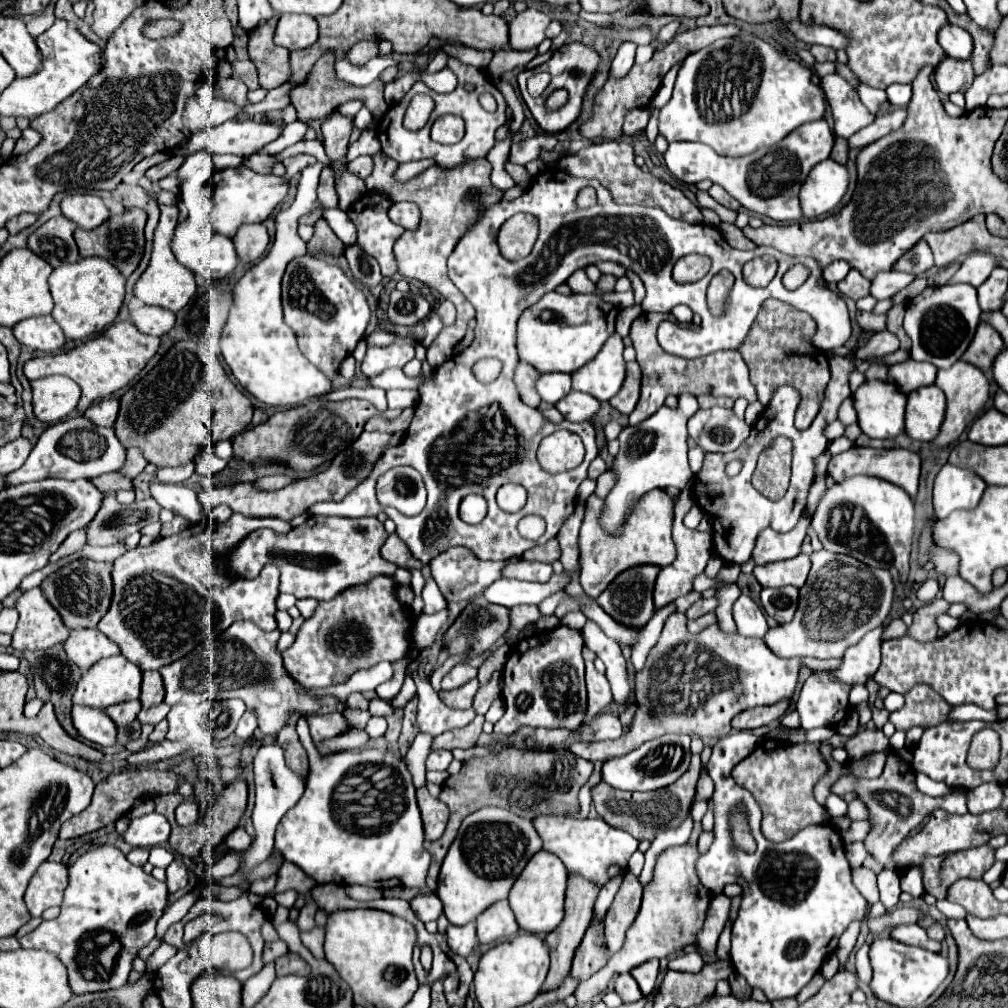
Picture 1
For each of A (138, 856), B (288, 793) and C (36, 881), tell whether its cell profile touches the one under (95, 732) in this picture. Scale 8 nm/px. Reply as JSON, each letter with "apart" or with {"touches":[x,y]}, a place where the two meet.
{"A":"apart","B":"apart","C":"apart"}

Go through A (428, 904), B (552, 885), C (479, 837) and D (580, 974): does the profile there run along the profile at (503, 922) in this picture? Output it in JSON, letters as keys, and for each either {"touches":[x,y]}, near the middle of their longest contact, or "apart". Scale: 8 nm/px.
{"A":"apart","B":{"touches":[514,915]},"C":{"touches":[489,906]},"D":"apart"}

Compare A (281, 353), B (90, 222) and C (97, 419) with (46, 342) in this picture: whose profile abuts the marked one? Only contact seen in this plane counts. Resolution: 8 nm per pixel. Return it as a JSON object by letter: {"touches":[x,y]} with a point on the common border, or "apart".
{"A":"apart","B":"apart","C":"apart"}

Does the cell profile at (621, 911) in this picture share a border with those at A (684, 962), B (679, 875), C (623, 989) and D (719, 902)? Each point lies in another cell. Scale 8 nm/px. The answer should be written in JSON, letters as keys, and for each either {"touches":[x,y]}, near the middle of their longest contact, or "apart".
{"A":"apart","B":{"touches":[632,923]},"C":"apart","D":"apart"}

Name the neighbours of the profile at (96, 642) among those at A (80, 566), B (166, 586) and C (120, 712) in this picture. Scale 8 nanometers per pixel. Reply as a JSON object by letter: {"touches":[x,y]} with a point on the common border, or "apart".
{"A":{"touches":[83,628]},"B":{"touches":[110,639]},"C":"apart"}

